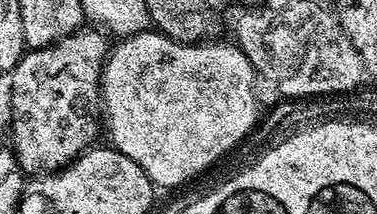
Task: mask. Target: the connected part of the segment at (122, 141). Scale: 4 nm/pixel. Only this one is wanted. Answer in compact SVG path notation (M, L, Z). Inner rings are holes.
M145 30L143 32L133 32L132 35L123 37L119 41L121 44L111 49L107 60L104 62L102 73L102 112L106 117L106 132L112 135L111 147L116 151L126 154L152 179L153 185L164 188L176 188L179 184L184 184L187 180L195 178L199 172L204 172L219 156L227 154L231 148L235 149L242 140L245 139L256 128L258 115L256 116L256 80L258 73L253 68L252 63L246 58L246 54L235 43L212 44L216 42L197 42L195 44L183 44L181 40L171 40L159 30Z

